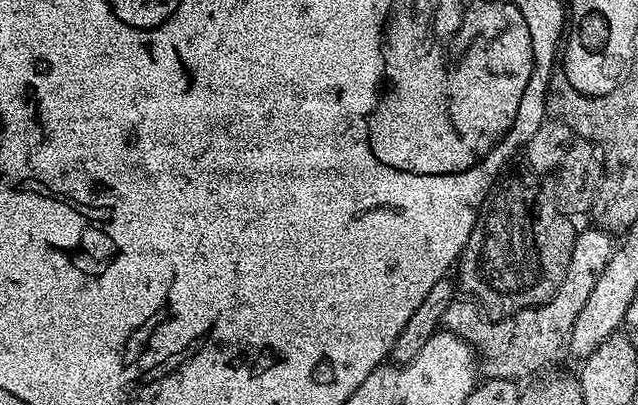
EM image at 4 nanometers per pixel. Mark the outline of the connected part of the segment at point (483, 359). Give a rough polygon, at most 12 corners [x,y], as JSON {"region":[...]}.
{"region":[[577,234],[545,305],[482,321],[473,300],[442,325],[480,354],[483,378],[518,381],[567,348],[576,315],[616,248]]}

